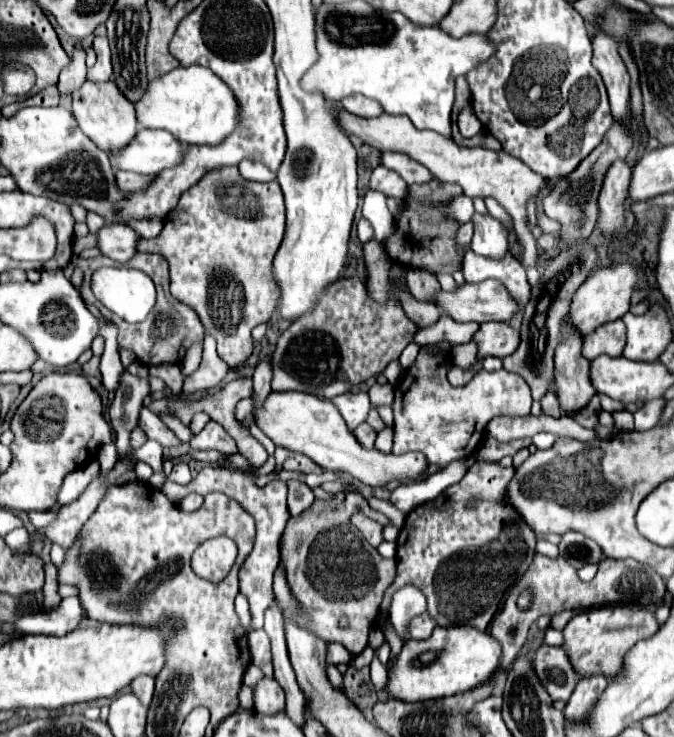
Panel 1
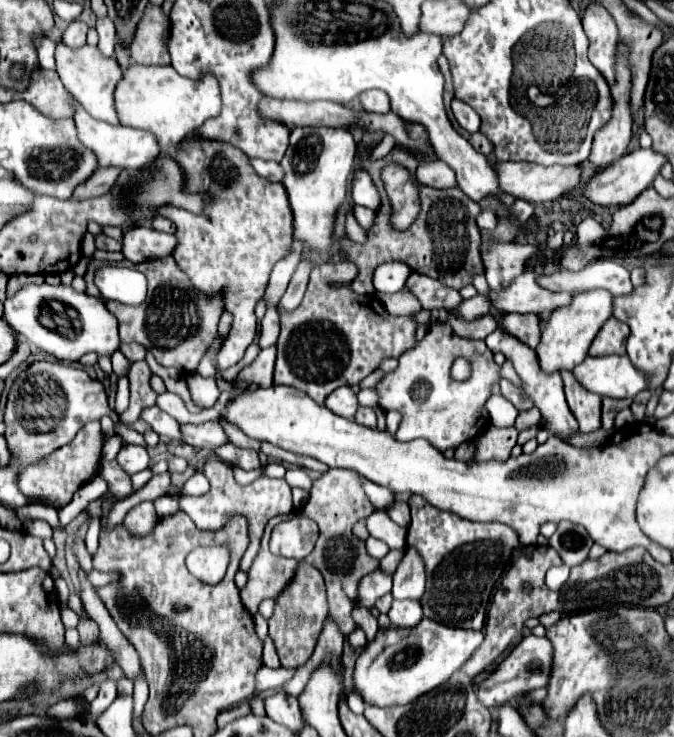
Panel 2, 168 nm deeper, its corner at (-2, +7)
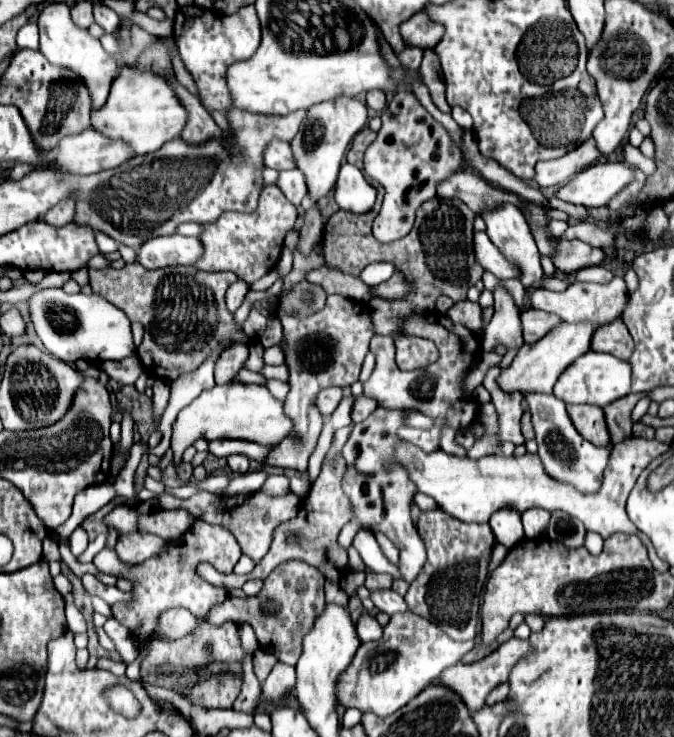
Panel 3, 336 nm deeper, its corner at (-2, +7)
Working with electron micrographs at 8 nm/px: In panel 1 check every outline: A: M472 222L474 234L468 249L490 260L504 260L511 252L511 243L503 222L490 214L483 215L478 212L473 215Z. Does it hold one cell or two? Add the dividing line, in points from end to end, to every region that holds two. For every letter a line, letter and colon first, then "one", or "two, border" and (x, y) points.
A: one

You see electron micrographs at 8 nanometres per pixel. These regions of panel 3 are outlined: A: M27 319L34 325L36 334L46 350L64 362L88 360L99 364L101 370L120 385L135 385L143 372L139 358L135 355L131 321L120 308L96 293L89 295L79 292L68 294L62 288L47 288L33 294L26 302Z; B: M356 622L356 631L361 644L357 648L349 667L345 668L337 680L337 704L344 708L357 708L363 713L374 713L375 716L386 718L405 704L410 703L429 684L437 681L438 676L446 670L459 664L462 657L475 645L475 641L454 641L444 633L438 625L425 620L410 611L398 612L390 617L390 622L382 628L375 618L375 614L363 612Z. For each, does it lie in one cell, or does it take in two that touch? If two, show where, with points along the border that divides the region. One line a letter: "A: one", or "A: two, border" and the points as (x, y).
A: two, border (134, 355), (120, 360), (102, 361), (99, 364)
B: two, border (383, 628), (382, 634), (378, 639), (361, 643)

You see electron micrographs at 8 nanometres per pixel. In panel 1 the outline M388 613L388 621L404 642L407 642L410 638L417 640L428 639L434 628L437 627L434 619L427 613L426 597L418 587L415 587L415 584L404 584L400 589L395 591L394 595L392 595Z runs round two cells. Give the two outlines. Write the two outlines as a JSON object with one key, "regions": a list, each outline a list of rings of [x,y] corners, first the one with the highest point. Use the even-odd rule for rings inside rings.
{"regions":[[[[404,584],[392,595],[389,608],[389,622],[397,635],[407,642],[410,639],[408,622],[417,615],[427,613],[427,600],[415,584]]],[[[424,613],[417,615],[408,622],[408,633],[411,639],[424,640],[430,637],[434,628],[437,627],[434,619],[430,617],[430,614]]]]}

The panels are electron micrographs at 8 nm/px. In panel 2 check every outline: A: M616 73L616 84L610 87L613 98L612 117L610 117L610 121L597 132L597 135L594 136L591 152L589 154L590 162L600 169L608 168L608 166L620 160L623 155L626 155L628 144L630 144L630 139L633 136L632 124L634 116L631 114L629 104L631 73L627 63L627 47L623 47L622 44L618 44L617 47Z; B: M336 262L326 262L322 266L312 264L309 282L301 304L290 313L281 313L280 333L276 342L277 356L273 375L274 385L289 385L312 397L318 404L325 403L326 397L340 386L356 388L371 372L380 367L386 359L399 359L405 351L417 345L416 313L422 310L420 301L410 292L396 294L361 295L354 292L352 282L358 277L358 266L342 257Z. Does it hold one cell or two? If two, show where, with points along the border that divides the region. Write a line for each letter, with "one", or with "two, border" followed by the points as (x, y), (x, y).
A: one
B: two, border (379, 294), (378, 297), (382, 304), (392, 314), (415, 313)

